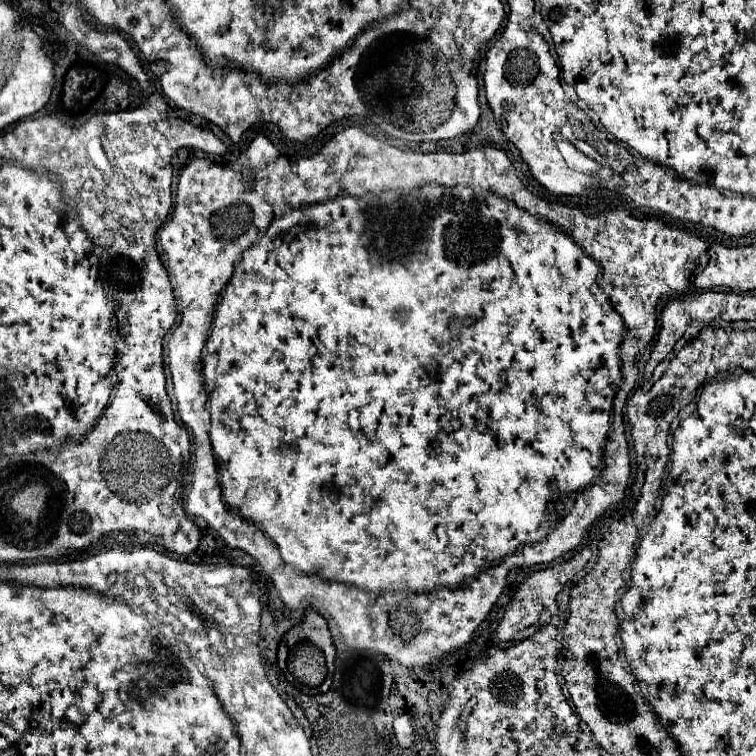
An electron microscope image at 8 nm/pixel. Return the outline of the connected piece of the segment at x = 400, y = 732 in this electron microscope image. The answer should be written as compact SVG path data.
M405 711L397 716L393 722L393 734L402 748L409 748L412 744L412 734L415 729L415 724L412 725L412 721L413 716Z

